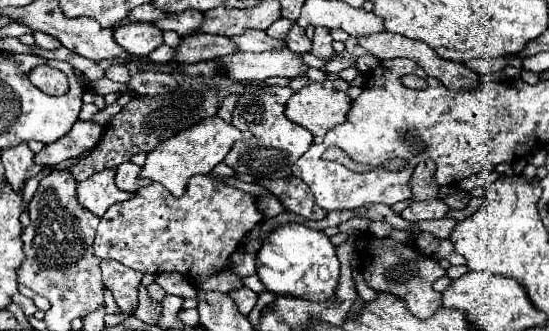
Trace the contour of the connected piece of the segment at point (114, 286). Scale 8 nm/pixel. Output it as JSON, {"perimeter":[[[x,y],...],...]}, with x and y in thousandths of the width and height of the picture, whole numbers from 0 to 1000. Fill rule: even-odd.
{"perimeter":[[[188,782],[184,813],[188,813],[188,855],[206,885],[217,934],[231,940],[231,934],[246,927],[250,921],[250,867],[257,855],[260,825],[235,813],[224,795],[206,789],[206,782]]]}

